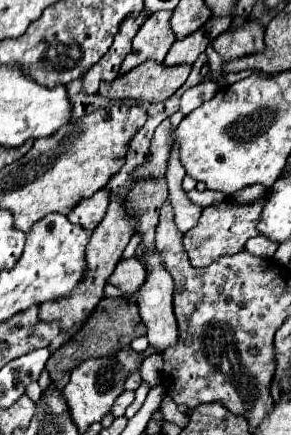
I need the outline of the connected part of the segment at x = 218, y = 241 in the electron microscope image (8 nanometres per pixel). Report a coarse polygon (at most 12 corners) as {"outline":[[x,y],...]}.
{"outline":[[227,198],[203,208],[183,234],[195,268],[235,254],[259,236],[261,204]]}

